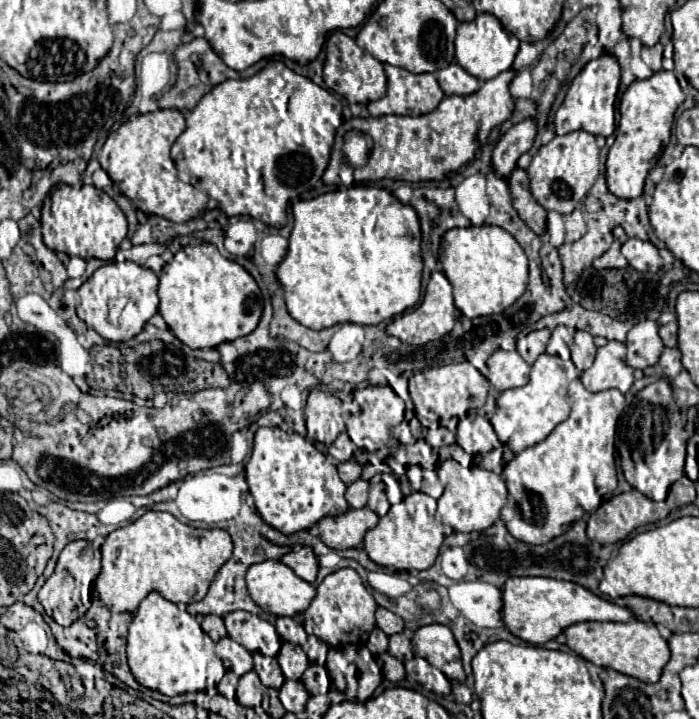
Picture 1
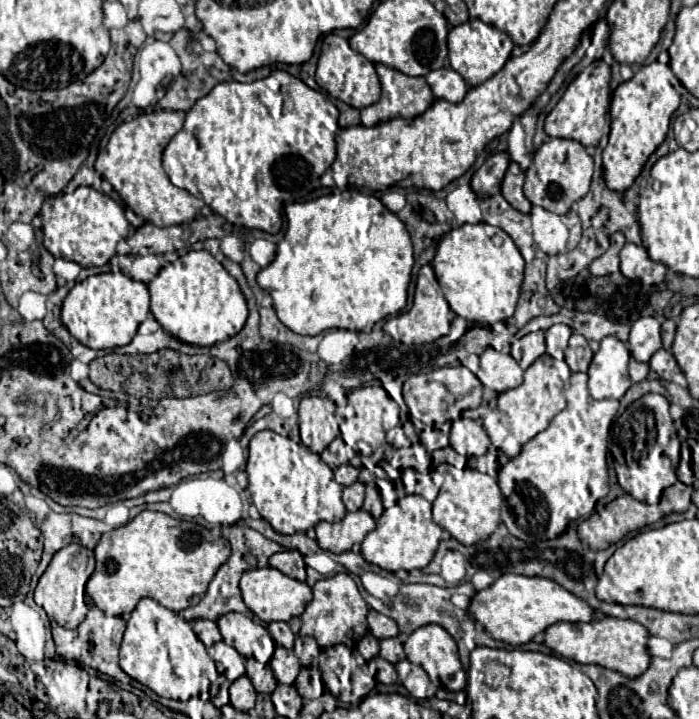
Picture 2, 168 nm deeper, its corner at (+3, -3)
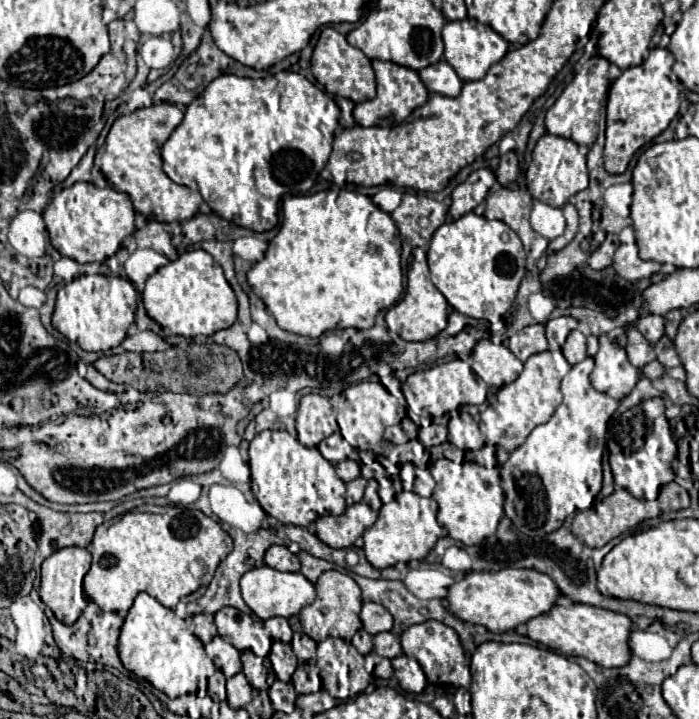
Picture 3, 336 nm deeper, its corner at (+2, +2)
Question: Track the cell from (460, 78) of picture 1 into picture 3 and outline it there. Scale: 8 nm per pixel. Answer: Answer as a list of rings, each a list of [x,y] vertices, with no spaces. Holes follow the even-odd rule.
[[[440,60],[438,64],[432,64],[420,70],[418,74],[430,92],[436,92],[442,96],[458,96],[462,90],[462,80],[446,60]]]

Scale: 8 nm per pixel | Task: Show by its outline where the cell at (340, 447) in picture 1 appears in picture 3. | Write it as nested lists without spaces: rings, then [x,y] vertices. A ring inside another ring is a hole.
[[[339,432],[328,436],[326,440],[322,440],[322,444],[318,446],[318,450],[332,464],[338,464],[338,462],[346,460],[354,451],[353,447],[340,436]]]

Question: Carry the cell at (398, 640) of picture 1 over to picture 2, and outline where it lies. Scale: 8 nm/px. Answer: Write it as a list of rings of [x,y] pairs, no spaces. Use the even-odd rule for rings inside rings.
[[[397,637],[393,639],[381,639],[381,651],[379,651],[379,657],[389,661],[389,663],[399,663],[405,659],[405,651],[403,651],[403,645]]]

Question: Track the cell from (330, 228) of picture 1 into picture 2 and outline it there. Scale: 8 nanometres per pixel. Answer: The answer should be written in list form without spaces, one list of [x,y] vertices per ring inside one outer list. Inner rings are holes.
[[[347,189],[347,191],[339,191],[339,193],[331,193],[307,203],[291,203],[285,207],[285,215],[287,215],[287,231],[281,239],[281,243],[277,245],[277,253],[273,263],[269,263],[267,267],[263,267],[257,273],[257,285],[267,291],[273,297],[273,309],[279,317],[279,321],[291,329],[297,335],[319,335],[321,331],[327,329],[353,329],[353,331],[365,331],[369,333],[373,329],[373,323],[381,321],[387,315],[393,315],[397,311],[401,311],[407,303],[407,287],[411,281],[411,269],[413,269],[413,245],[411,245],[411,237],[405,229],[405,225],[401,223],[401,219],[391,213],[375,195],[365,195],[357,189]]]

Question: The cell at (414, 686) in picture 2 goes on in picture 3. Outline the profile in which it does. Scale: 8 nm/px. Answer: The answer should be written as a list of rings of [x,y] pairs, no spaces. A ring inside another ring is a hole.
[[[404,654],[396,656],[392,660],[392,666],[394,666],[394,676],[398,678],[398,684],[406,692],[418,694],[426,688],[426,684],[428,684],[426,674],[422,672],[420,664],[414,658],[408,658]]]

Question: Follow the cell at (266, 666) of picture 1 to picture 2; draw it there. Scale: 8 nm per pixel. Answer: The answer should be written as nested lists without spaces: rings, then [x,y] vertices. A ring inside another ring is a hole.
[[[249,657],[245,667],[247,667],[247,677],[251,679],[257,693],[273,693],[273,689],[277,687],[277,679],[267,663],[261,665],[257,659]]]

